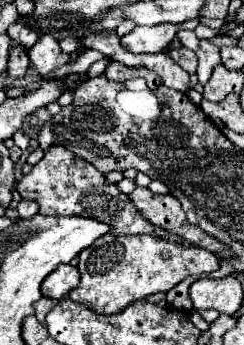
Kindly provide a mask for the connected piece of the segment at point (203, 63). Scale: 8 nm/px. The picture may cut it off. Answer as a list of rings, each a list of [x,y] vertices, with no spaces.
[[[203,38],[199,40],[199,50],[197,50],[197,60],[199,60],[199,66],[197,66],[197,78],[199,78],[199,84],[205,86],[213,68],[219,64],[219,46],[213,44],[211,40]]]

